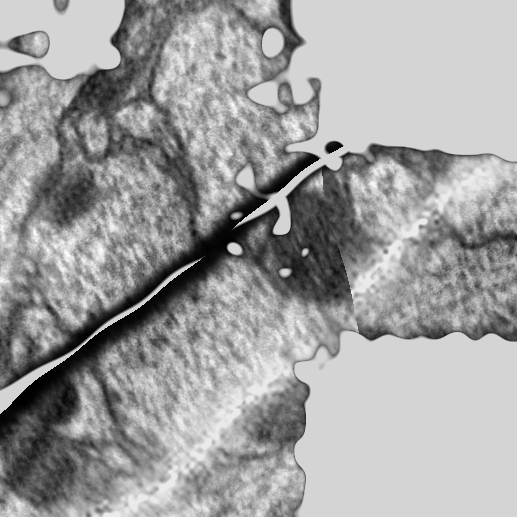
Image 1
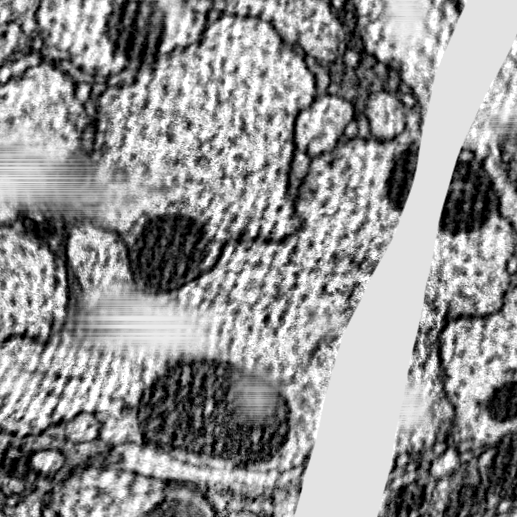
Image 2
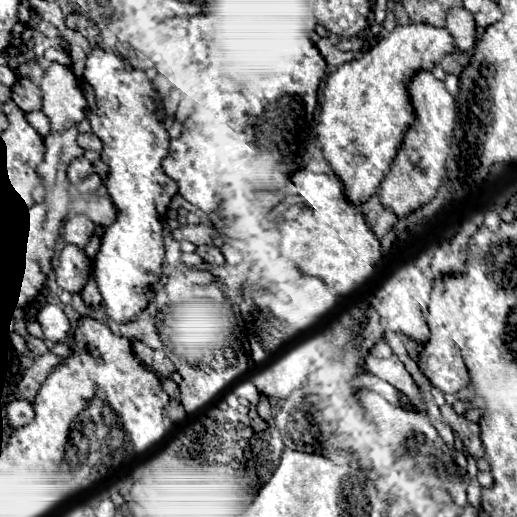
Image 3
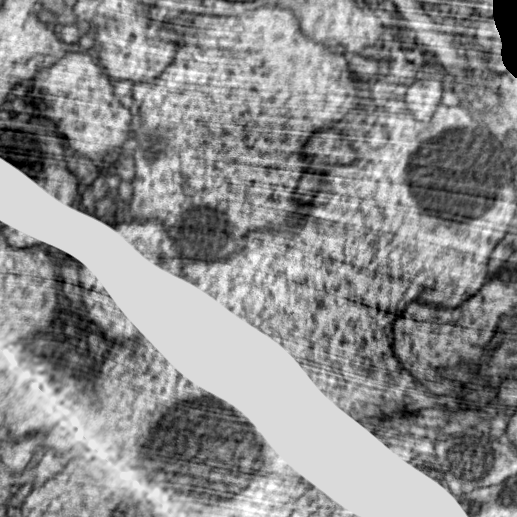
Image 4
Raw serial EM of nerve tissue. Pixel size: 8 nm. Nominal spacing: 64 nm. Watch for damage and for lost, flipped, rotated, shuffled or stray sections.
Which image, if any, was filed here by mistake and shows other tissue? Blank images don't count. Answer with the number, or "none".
3

